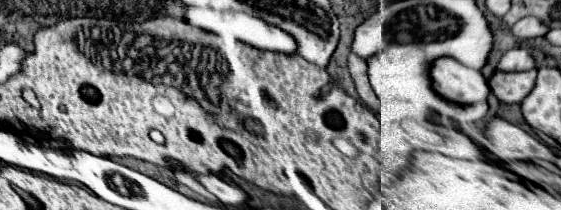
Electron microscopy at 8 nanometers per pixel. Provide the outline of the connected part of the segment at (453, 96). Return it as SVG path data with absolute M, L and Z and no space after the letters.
M437 58L431 62L429 78L433 90L445 100L457 104L473 104L487 100L489 86L479 70L467 68L453 58Z

